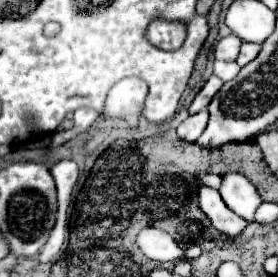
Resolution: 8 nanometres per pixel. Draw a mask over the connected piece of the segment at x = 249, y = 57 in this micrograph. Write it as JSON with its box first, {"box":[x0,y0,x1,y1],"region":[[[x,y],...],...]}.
{"box":[238,44,262,66],"region":[[[242,44],[242,50],[240,50],[240,56],[238,56],[238,64],[240,66],[246,66],[246,64],[250,64],[258,54],[260,54],[260,50],[262,50],[262,46],[260,44]]]}

